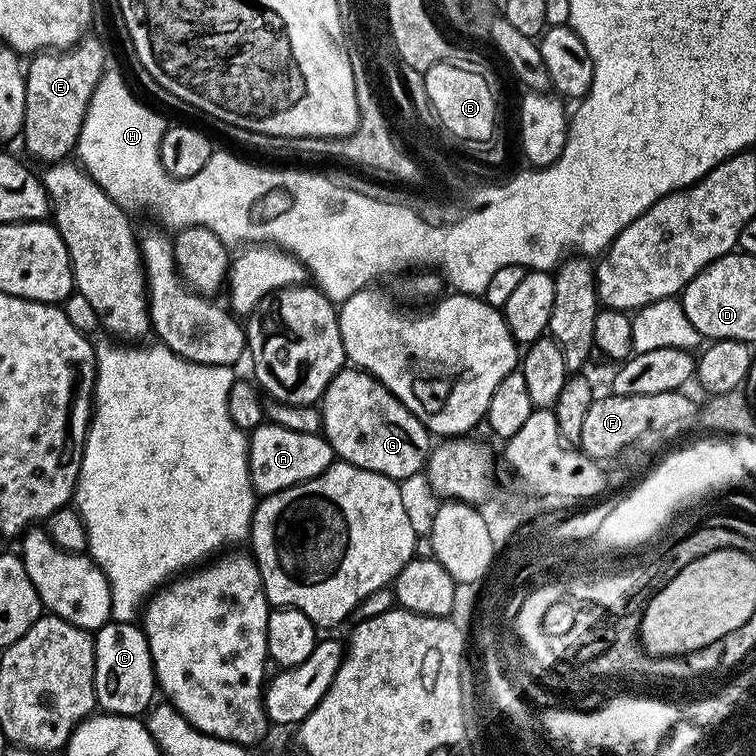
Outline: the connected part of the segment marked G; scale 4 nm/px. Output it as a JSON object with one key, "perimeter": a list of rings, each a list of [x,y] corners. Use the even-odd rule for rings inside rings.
{"perimeter":[[[345,366],[326,386],[318,407],[324,423],[322,435],[343,463],[382,474],[397,482],[425,471],[433,437],[424,423],[382,382],[360,368]]]}

